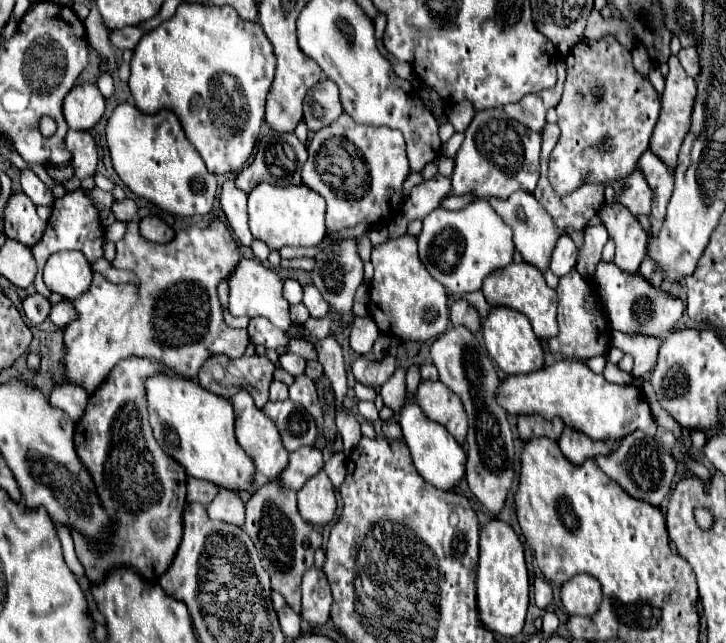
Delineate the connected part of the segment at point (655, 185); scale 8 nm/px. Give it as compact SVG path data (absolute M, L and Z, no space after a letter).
M648 150L644 154L644 158L640 158L640 168L642 168L644 176L648 178L648 184L654 190L652 218L656 218L658 222L664 222L664 218L666 218L666 206L668 206L672 190L674 190L672 170L652 150Z

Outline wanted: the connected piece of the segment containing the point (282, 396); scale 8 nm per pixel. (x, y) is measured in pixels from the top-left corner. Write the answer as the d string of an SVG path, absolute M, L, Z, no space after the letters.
M274 380L270 386L270 400L288 400L288 386Z

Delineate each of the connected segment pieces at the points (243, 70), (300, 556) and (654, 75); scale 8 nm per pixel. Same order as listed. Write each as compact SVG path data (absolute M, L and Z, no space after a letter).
M182 2L170 20L146 32L136 44L130 60L128 86L136 106L146 114L170 108L180 118L188 140L194 144L208 170L212 174L226 174L240 170L254 150L264 118L266 96L274 78L274 62L274 52L258 22L242 22L240 26L240 16L232 6Z
M272 480L258 488L246 502L246 524L242 526L256 544L264 570L270 574L272 590L286 598L286 604L300 612L300 580L314 564L314 552L322 546L322 528L304 522L296 508L296 490Z
M653 63L650 68L649 80L654 86L655 90L658 92L658 94L662 94L665 88L665 80L656 63Z

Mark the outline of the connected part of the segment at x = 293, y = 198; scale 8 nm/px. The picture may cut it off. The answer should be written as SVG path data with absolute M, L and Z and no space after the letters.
M260 184L248 194L248 220L250 230L254 238L264 240L270 250L278 250L282 246L292 248L312 248L326 236L326 202L324 198L310 190L308 186L272 186L272 184Z

